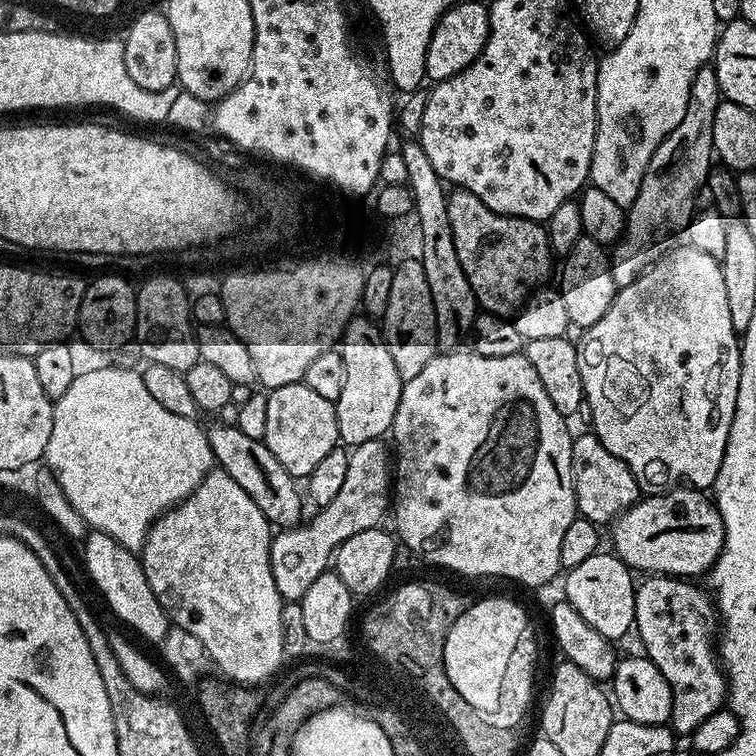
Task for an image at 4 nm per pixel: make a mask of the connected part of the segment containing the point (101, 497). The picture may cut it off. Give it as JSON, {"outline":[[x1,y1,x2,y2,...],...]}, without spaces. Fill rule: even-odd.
{"outline":[[92,368,89,372,81,371,74,378,74,382,70,382,70,390,66,390,66,394,62,394,62,398,58,398,54,402,52,409,52,433,50,434,50,442,48,443,46,453,46,464,47,467,51,468,61,484,61,488,65,492,66,498,69,499,70,504,74,506,78,514,88,523,89,529,110,534,110,538,122,542,122,546,133,550,143,549,144,540,148,537,149,530,152,529,152,523,162,513,174,507,175,504,181,504,204,481,204,475,207,472,213,471,214,468,212,447,208,441,207,431,203,427,200,429,190,417,179,416,178,413,171,412,148,389,147,382,138,373,131,372,128,368]]}

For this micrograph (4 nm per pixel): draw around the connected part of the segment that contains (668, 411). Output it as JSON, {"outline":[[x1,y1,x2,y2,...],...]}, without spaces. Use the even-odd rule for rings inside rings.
{"outline":[[684,242,681,243,681,248,670,249,653,268,646,269,641,276,640,274,641,272,628,285,617,291,614,302,610,304,610,310,606,310,606,314,602,314,602,318,598,318,594,326,587,328,583,333,584,341,579,341,578,344,578,366,582,374,586,412,592,415,591,431,606,446,606,450,610,450,610,454,626,462,626,466,635,474,637,480,647,487,648,484,652,487,649,489,664,490,677,482,683,482,694,488,708,490,715,485,722,458,726,454,726,442,734,418,740,381,741,341,730,322,730,309,726,303,726,285,722,279,720,262,706,250,694,250,694,246]]}

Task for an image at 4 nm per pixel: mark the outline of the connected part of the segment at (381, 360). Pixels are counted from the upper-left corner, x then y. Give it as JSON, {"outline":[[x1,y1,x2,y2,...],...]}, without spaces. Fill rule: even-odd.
{"outline":[[368,318,349,320,338,344,340,357,346,366,346,383,342,385,342,394,338,394,334,403,340,440,348,446,379,440,389,435,404,389,405,380,398,374,394,358,390,358,390,350,381,329,372,324,375,323]]}

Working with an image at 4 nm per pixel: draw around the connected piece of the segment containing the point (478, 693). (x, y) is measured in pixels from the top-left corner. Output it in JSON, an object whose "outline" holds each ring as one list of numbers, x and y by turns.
{"outline":[[504,596,469,603,464,612,450,626,444,647,446,674,458,694,471,708,483,707,493,702,500,688,501,672,509,661,509,653,526,626,524,612]]}

